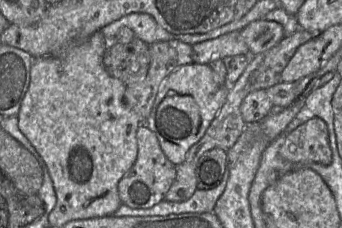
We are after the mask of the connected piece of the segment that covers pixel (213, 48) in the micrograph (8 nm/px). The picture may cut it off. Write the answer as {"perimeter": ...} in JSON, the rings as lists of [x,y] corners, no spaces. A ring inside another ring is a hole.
{"perimeter":[[[240,31],[225,33],[219,37],[192,45],[193,62],[209,64],[216,59],[228,56],[247,55],[249,49],[240,35]]]}

